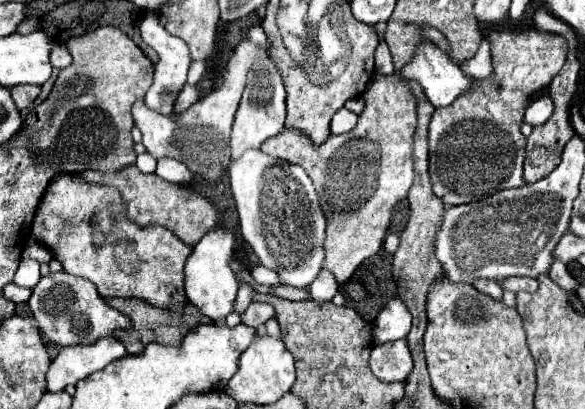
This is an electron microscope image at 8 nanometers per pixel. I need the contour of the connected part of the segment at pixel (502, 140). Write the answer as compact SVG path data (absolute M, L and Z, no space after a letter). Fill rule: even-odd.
M536 28L490 30L486 40L490 42L492 76L486 80L476 80L474 88L470 88L466 96L460 96L458 100L454 100L454 104L436 109L428 127L429 172L432 188L434 188L434 194L444 204L450 204L450 206L482 200L494 192L524 184L522 164L524 164L526 138L520 132L520 126L524 122L522 120L524 110L528 106L530 96L536 90L548 86L550 80L560 72L568 54L568 48L566 48L568 42L564 36L542 32Z

